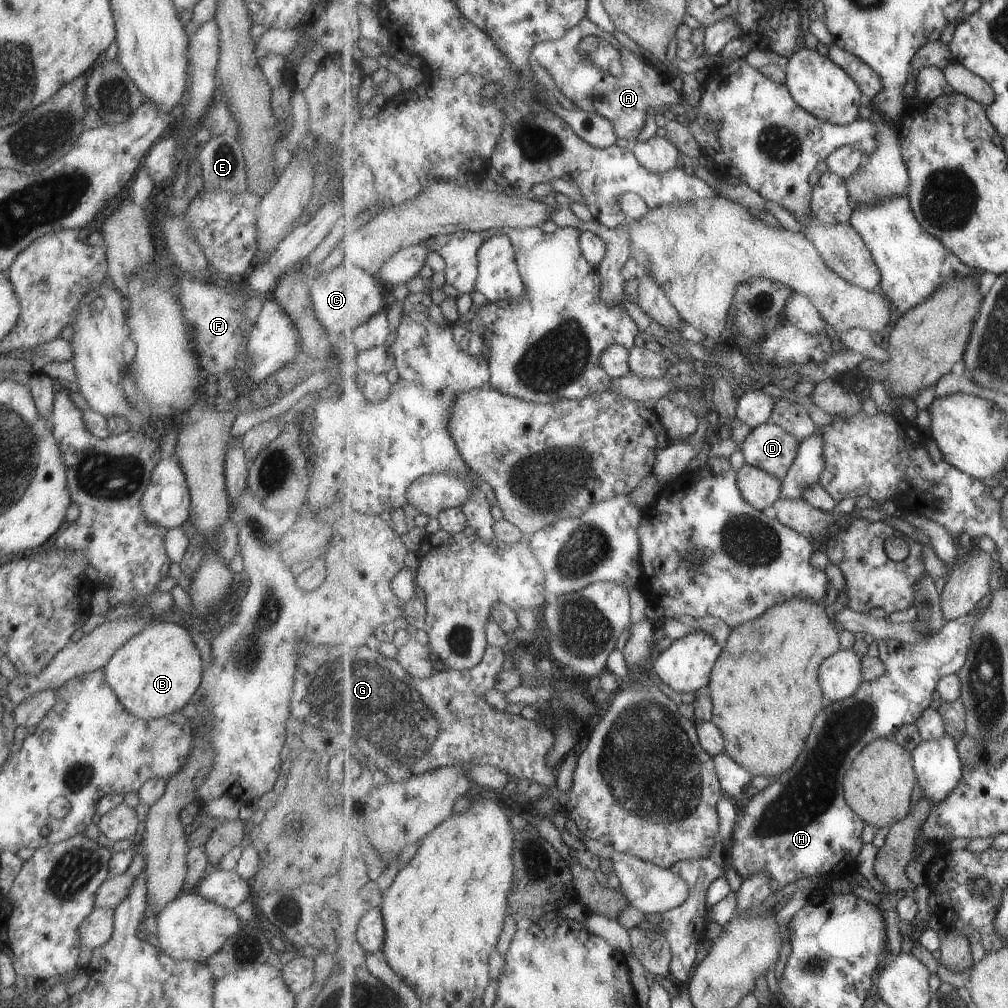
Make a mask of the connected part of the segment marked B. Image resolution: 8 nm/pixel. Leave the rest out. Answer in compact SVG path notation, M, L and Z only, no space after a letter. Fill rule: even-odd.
M153 622L115 650L102 672L123 710L147 720L179 712L199 688L203 665L187 629L179 624Z

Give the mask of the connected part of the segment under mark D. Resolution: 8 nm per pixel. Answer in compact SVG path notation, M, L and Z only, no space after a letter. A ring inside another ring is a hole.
M766 423L752 430L742 450L746 464L785 479L798 458L800 444L785 428Z

